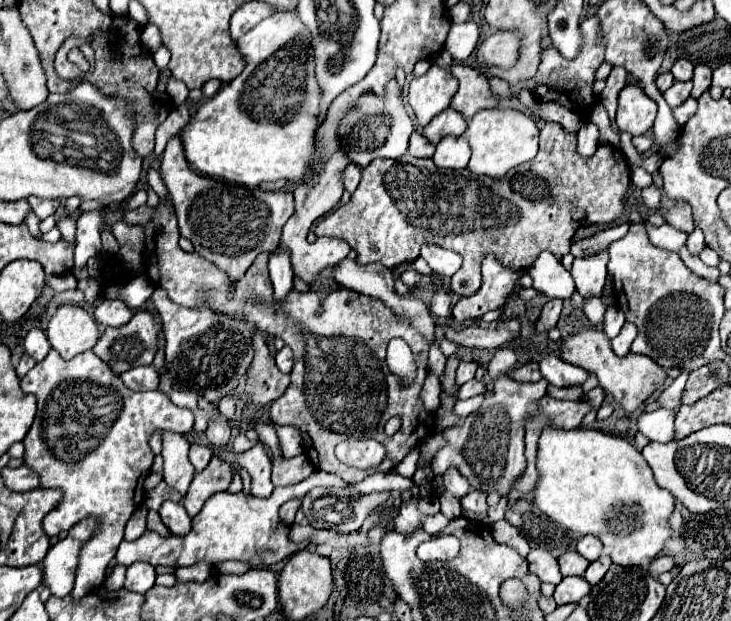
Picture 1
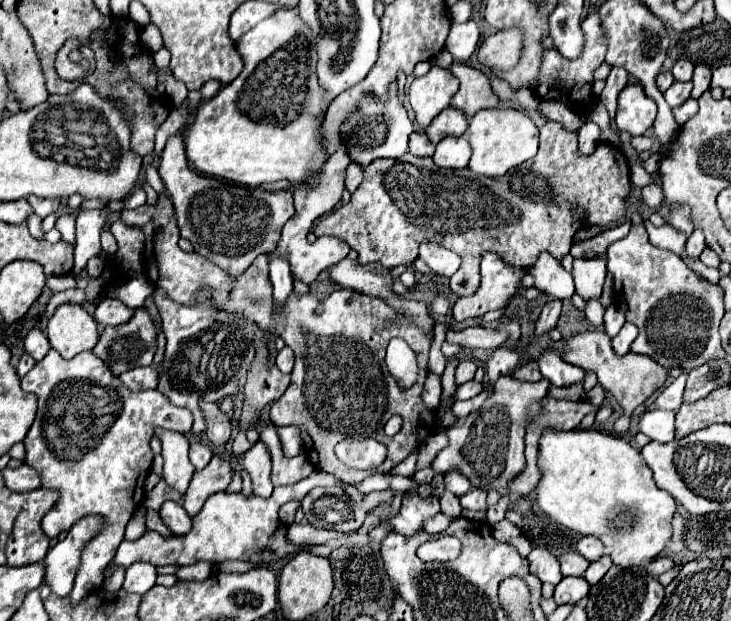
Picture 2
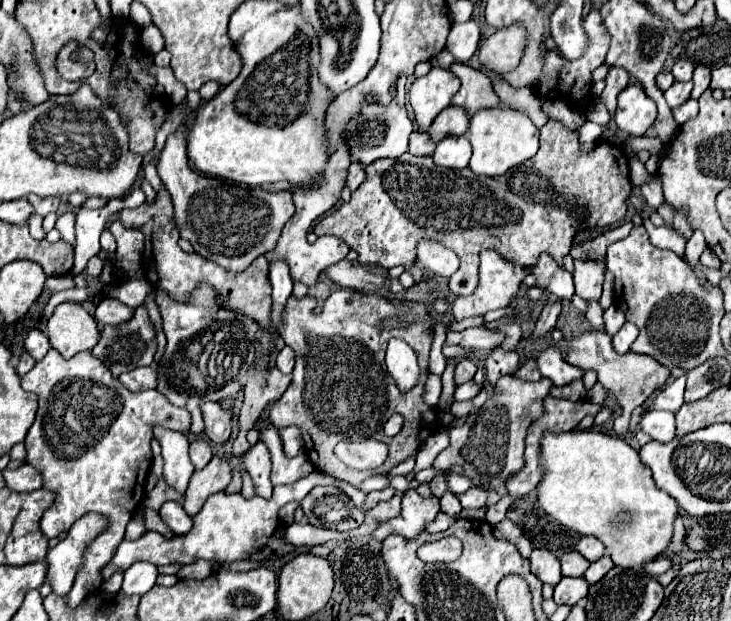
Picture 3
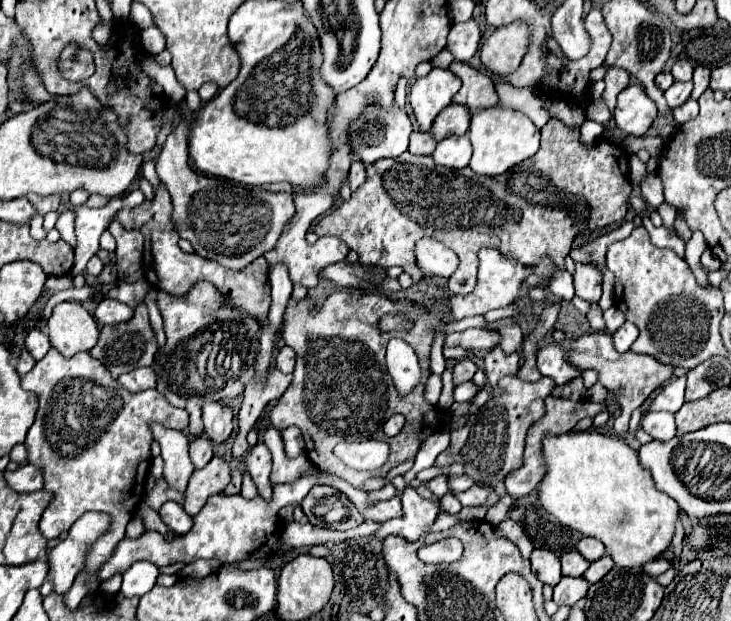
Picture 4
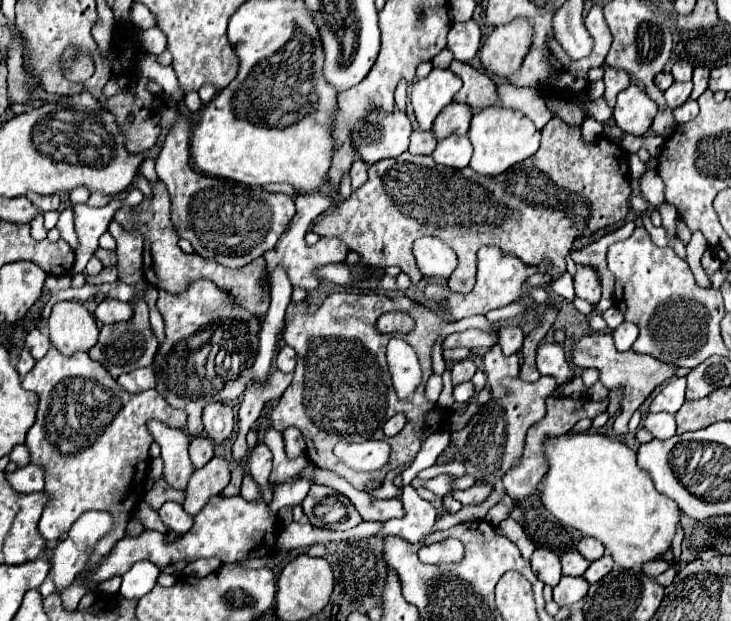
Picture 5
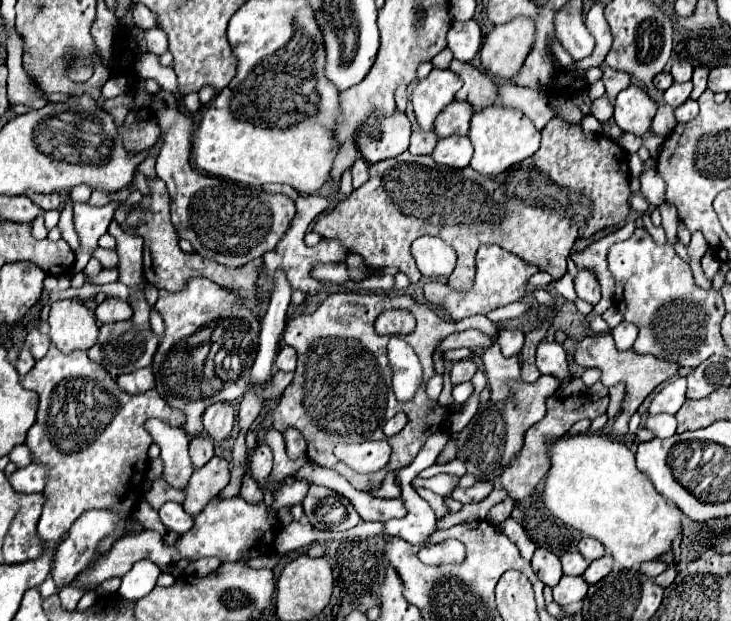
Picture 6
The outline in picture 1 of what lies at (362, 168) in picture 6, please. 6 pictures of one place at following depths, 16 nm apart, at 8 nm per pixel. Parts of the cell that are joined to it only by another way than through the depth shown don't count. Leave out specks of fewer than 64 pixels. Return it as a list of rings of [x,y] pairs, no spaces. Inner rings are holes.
[[[348,164],[348,166],[344,168],[344,172],[342,172],[342,182],[344,182],[344,190],[352,194],[352,192],[356,190],[358,182],[360,182],[360,176],[362,176],[362,170],[360,170],[360,168],[356,168],[354,164]]]

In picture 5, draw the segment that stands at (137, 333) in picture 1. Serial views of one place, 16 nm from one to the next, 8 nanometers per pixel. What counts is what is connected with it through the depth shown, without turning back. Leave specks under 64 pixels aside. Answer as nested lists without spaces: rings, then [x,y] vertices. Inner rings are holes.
[[[138,300],[134,304],[134,316],[128,322],[120,322],[120,324],[108,324],[102,326],[100,330],[100,338],[96,342],[94,348],[88,350],[88,354],[94,356],[94,360],[98,360],[100,364],[104,364],[104,368],[118,378],[124,372],[132,372],[140,366],[150,366],[156,354],[156,336],[150,328],[150,320],[148,320],[148,306],[144,300]]]

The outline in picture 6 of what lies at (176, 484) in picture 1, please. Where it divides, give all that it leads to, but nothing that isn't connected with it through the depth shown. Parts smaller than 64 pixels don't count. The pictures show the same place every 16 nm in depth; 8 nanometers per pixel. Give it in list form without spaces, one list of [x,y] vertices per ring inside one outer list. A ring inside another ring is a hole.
[[[148,420],[146,430],[162,450],[160,458],[164,460],[164,480],[174,488],[184,490],[194,472],[188,456],[188,434],[182,428],[168,426],[162,420]]]

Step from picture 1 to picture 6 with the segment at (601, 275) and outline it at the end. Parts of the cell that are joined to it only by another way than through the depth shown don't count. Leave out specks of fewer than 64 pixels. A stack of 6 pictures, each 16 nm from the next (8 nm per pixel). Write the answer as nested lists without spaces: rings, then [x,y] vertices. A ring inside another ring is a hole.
[[[578,268],[576,274],[576,294],[578,298],[590,302],[592,306],[600,300],[600,284],[596,280],[596,274],[590,268]]]

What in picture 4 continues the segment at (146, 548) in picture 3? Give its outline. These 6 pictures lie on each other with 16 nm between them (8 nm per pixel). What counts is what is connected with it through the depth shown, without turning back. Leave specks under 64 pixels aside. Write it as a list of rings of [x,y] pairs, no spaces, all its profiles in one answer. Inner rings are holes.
[[[304,476],[304,478],[296,480],[296,484],[274,486],[272,500],[264,500],[260,496],[246,500],[246,498],[242,498],[242,494],[226,496],[222,492],[216,496],[210,496],[208,502],[204,504],[204,508],[200,510],[200,514],[194,516],[194,526],[188,534],[166,540],[160,532],[148,530],[136,540],[124,538],[116,546],[112,558],[100,568],[98,578],[108,580],[116,572],[126,572],[138,560],[148,560],[156,566],[168,566],[174,562],[190,564],[190,562],[196,562],[200,558],[206,558],[206,560],[216,558],[222,564],[226,564],[226,562],[238,562],[238,560],[278,556],[278,554],[286,552],[286,548],[280,544],[280,536],[284,532],[284,526],[278,520],[278,510],[286,504],[292,504],[292,502],[300,504],[304,500],[304,496],[310,492],[310,488],[316,484],[320,484],[320,480],[316,480],[316,476]]]

